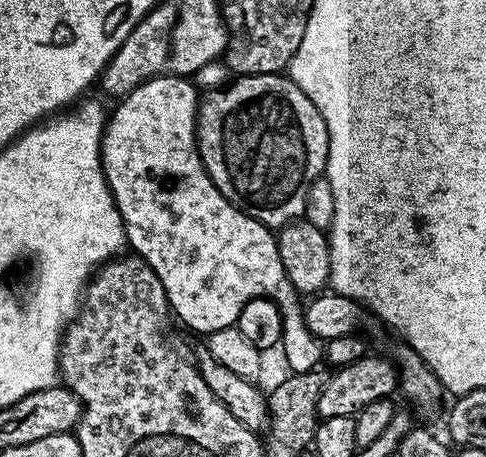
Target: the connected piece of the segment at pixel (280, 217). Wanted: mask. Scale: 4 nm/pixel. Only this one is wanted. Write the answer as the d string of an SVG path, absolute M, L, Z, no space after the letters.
M271 72L270 74L258 74L257 76L237 75L235 79L224 85L223 88L213 88L207 93L208 96L199 101L196 109L196 144L200 147L200 157L204 163L204 168L210 174L214 186L227 198L232 205L240 208L250 218L262 222L266 227L279 230L285 224L290 224L294 220L299 220L304 215L304 207L307 202L307 194L310 186L316 179L325 175L328 167L328 131L326 122L322 114L318 114L318 106L306 98L306 94L291 78L284 74Z

